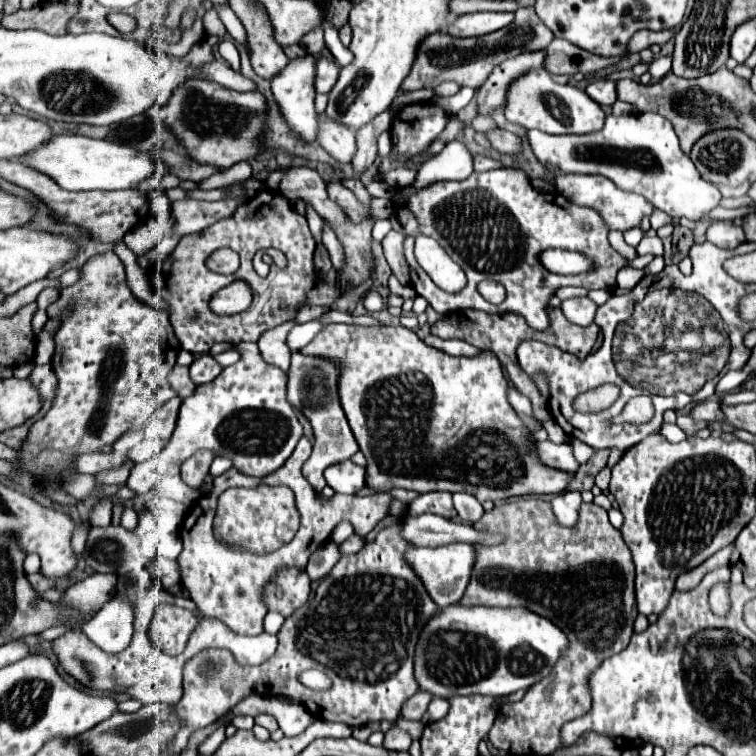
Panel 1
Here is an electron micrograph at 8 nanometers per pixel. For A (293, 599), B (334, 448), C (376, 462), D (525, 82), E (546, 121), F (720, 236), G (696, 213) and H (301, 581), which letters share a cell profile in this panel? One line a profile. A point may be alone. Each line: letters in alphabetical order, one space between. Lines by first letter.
A H
B
C
D E
F
G

